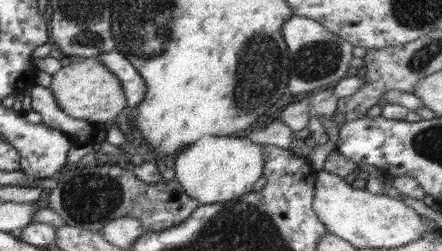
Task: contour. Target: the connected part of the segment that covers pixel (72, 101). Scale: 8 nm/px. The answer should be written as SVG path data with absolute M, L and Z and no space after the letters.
M92 58L78 59L77 62L62 66L51 79L50 89L56 97L60 110L74 119L100 121L107 125L112 118L126 109L126 93L120 80L97 60Z

